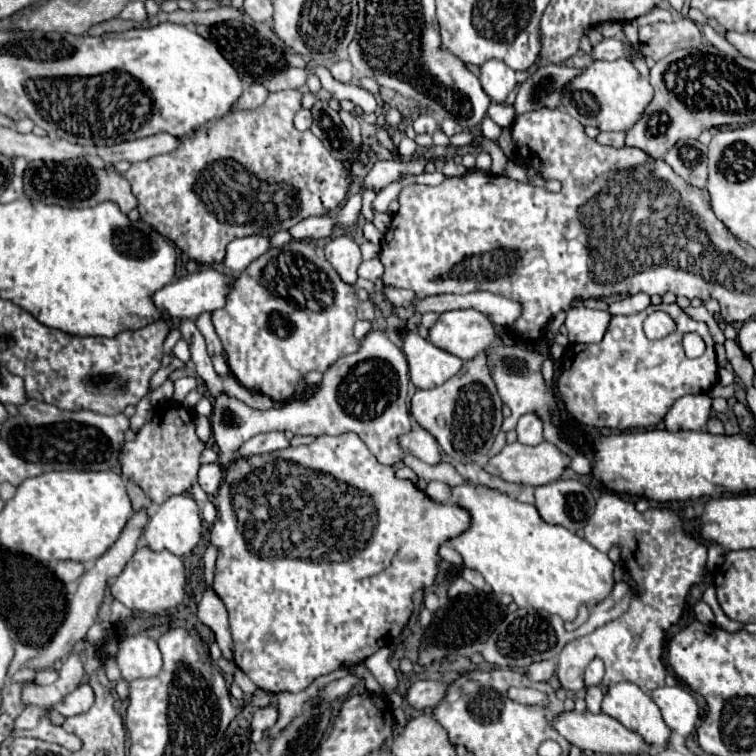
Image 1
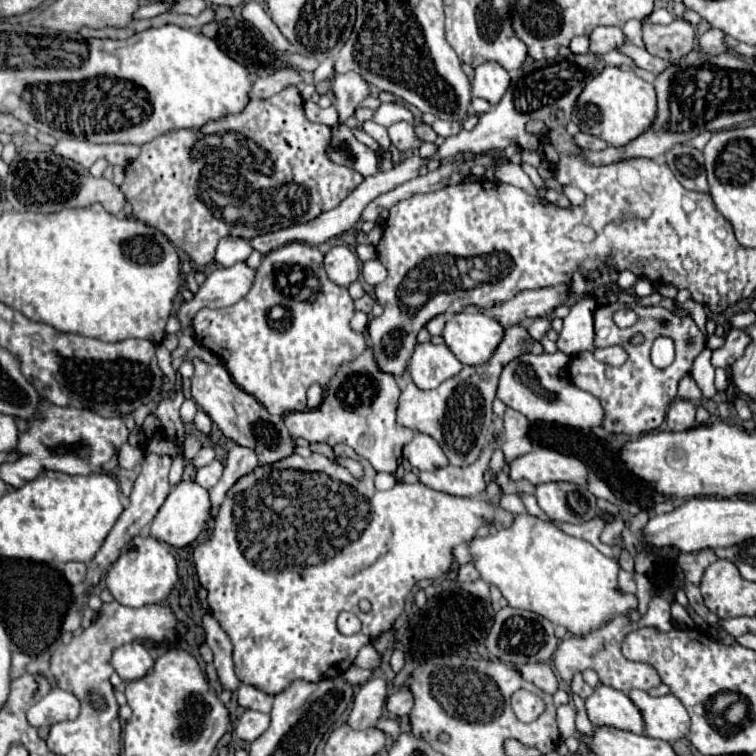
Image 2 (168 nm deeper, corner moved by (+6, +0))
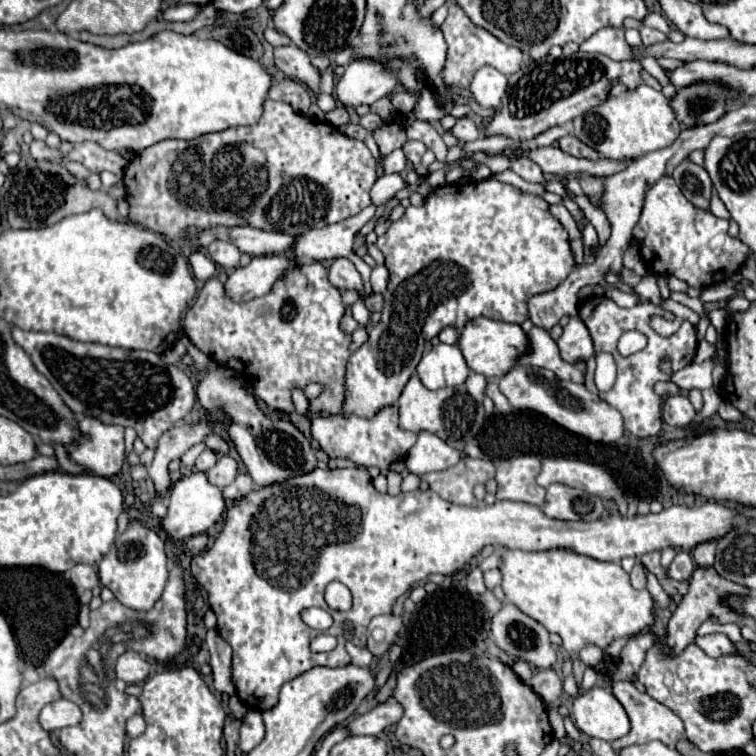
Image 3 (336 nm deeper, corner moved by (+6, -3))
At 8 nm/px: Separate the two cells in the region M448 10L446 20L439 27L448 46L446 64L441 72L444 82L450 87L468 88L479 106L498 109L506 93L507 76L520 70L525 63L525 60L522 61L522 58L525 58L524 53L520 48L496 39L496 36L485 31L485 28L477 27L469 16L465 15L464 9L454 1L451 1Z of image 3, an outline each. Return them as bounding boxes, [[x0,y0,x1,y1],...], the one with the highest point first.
[[439,1,525,89],[469,65,507,109]]

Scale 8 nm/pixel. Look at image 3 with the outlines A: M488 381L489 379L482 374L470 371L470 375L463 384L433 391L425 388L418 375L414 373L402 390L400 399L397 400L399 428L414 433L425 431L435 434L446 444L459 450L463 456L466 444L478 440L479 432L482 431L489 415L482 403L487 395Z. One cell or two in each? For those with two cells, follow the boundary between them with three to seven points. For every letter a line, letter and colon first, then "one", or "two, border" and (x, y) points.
A: one

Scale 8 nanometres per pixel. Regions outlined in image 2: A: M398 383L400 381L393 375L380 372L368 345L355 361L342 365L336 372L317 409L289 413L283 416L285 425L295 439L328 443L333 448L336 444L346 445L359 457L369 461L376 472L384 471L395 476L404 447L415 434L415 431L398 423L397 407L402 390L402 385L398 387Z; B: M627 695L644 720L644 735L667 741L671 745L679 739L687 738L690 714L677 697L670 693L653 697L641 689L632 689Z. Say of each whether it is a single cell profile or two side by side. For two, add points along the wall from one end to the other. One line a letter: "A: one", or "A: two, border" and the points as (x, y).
A: one
B: one

